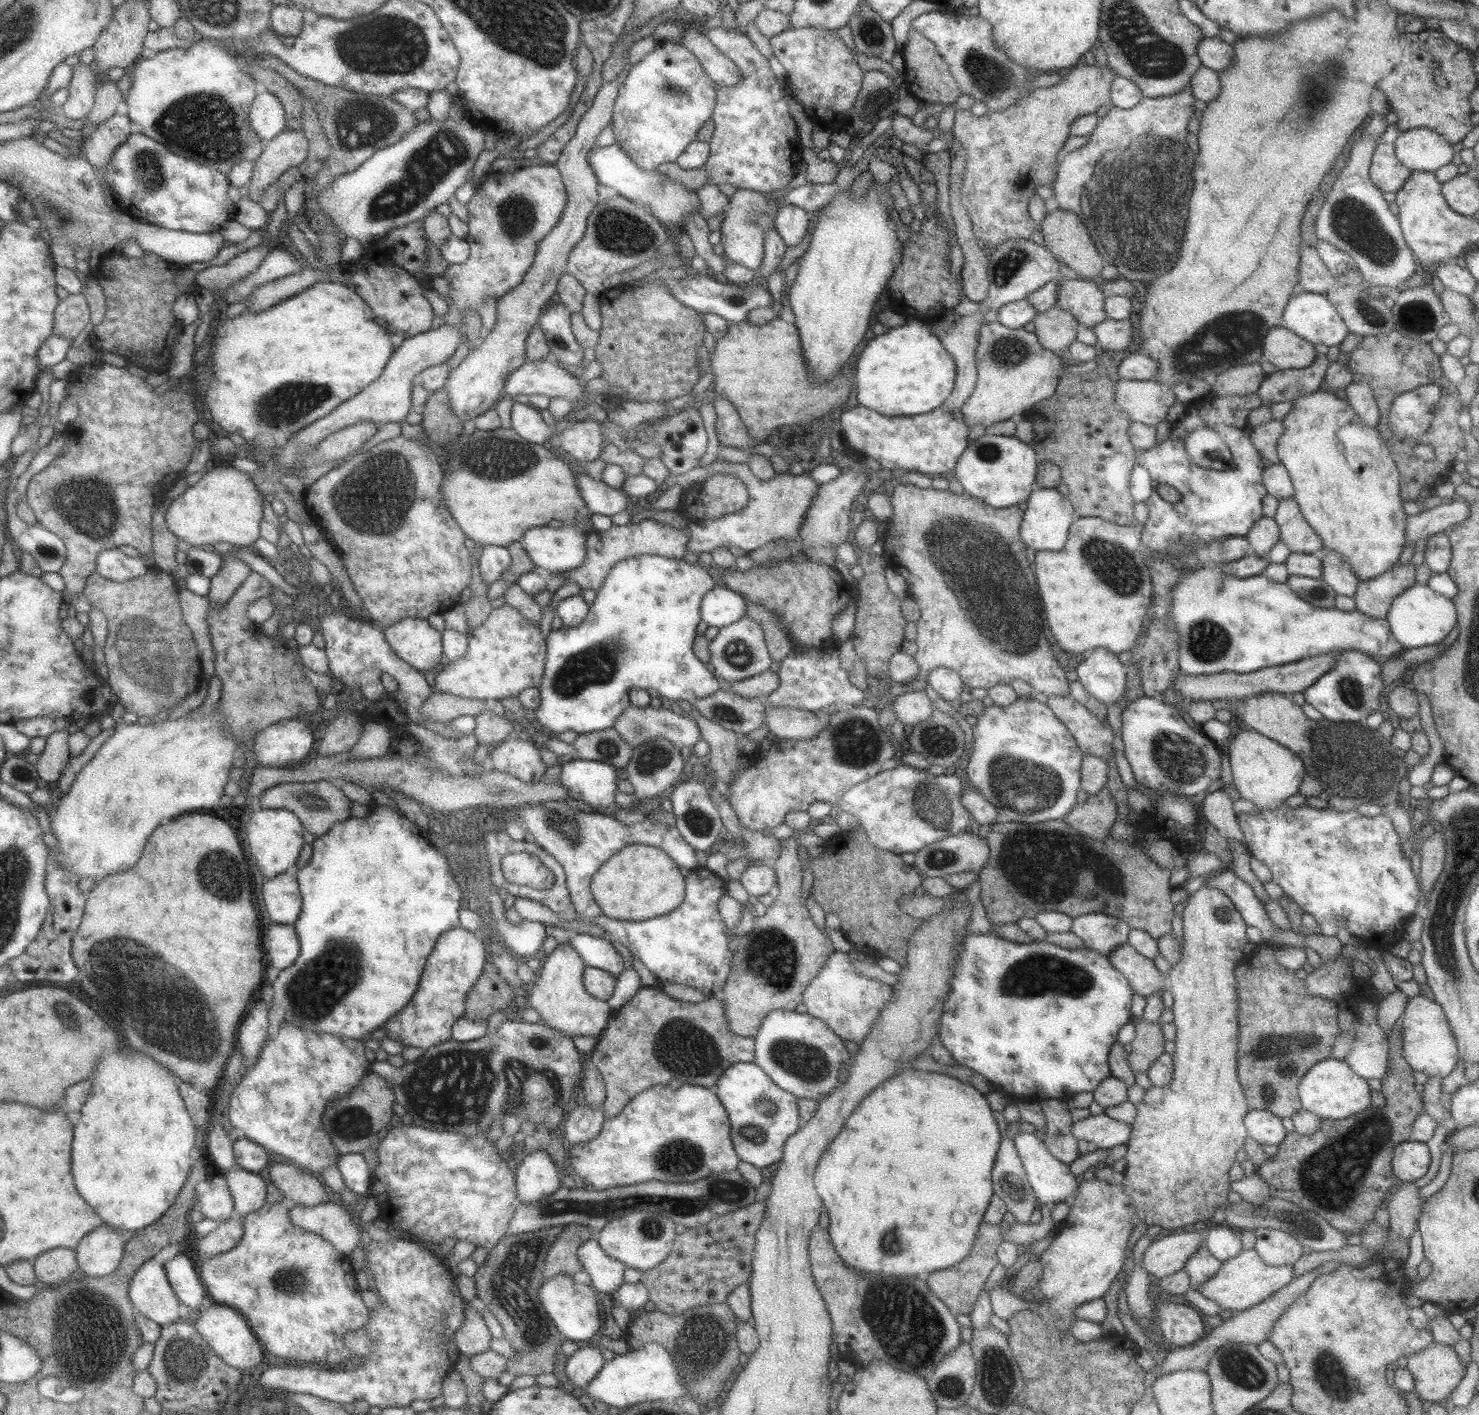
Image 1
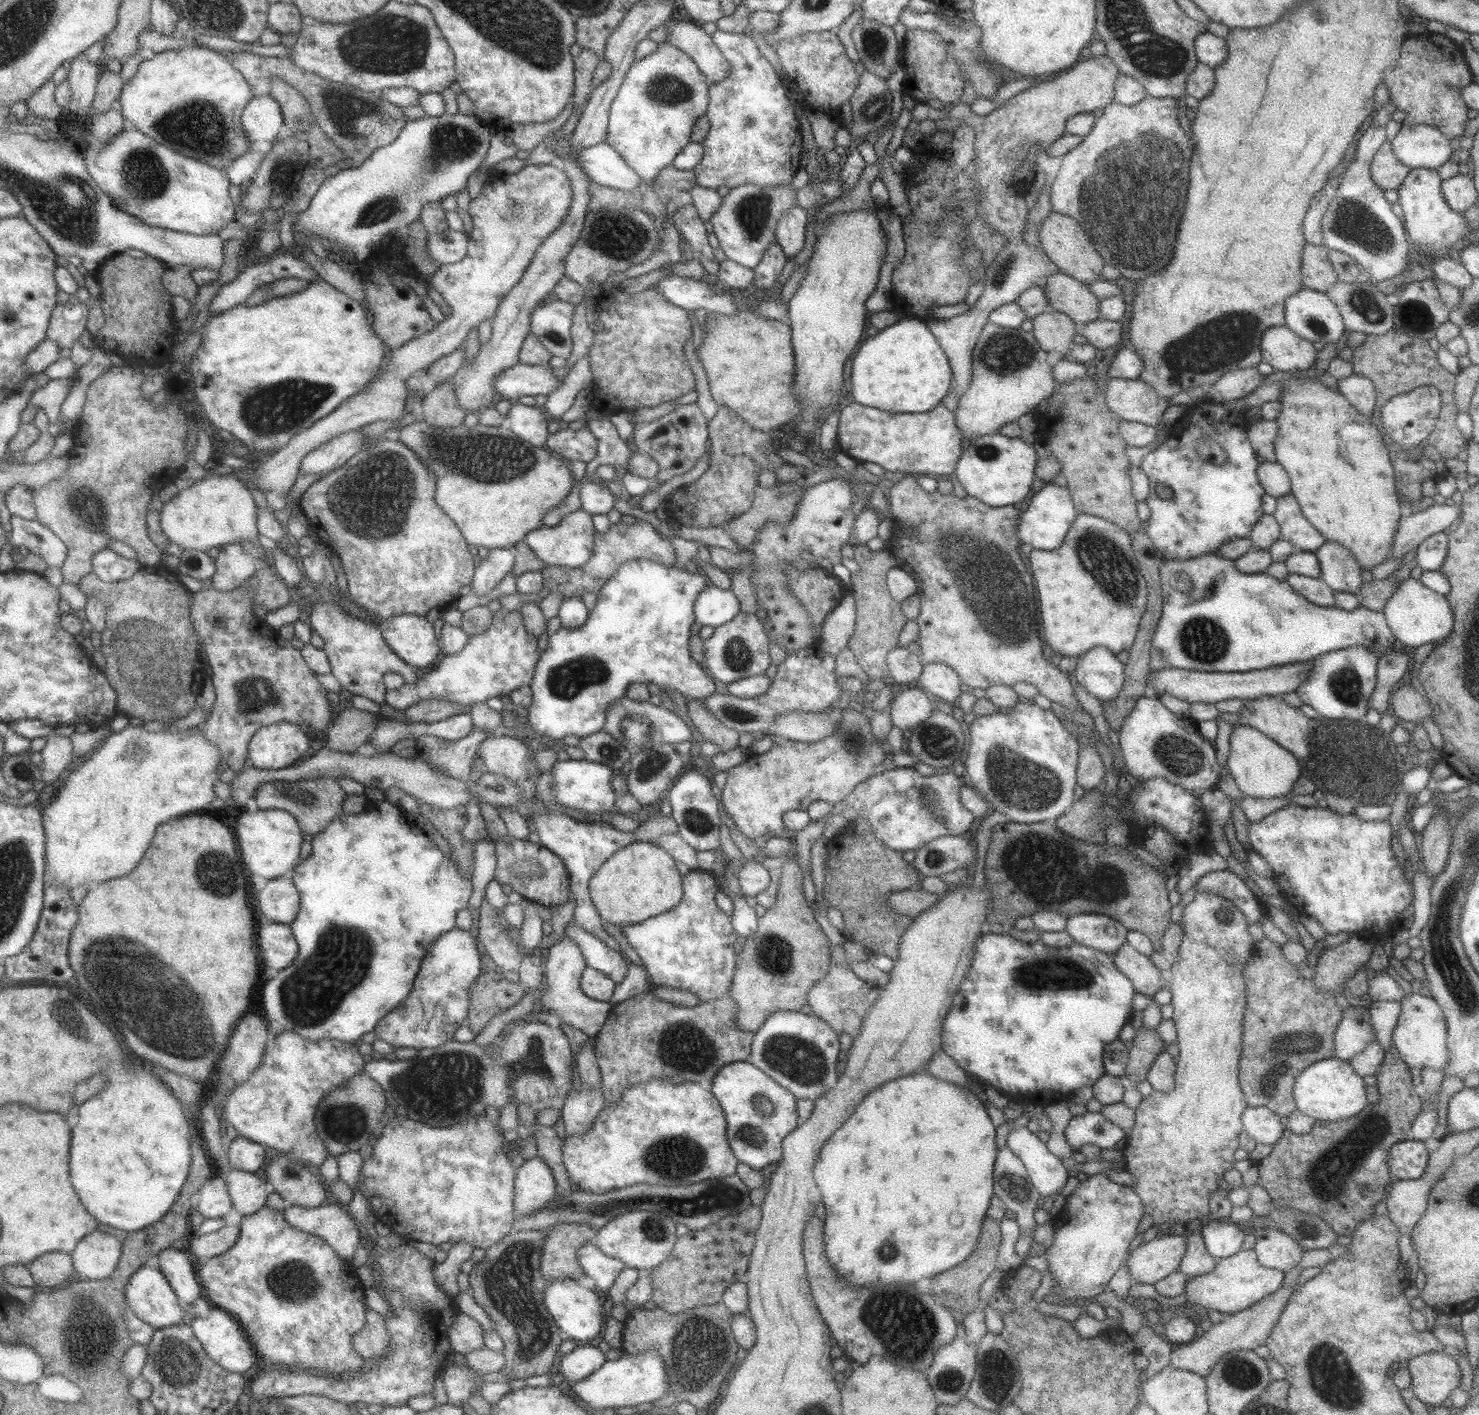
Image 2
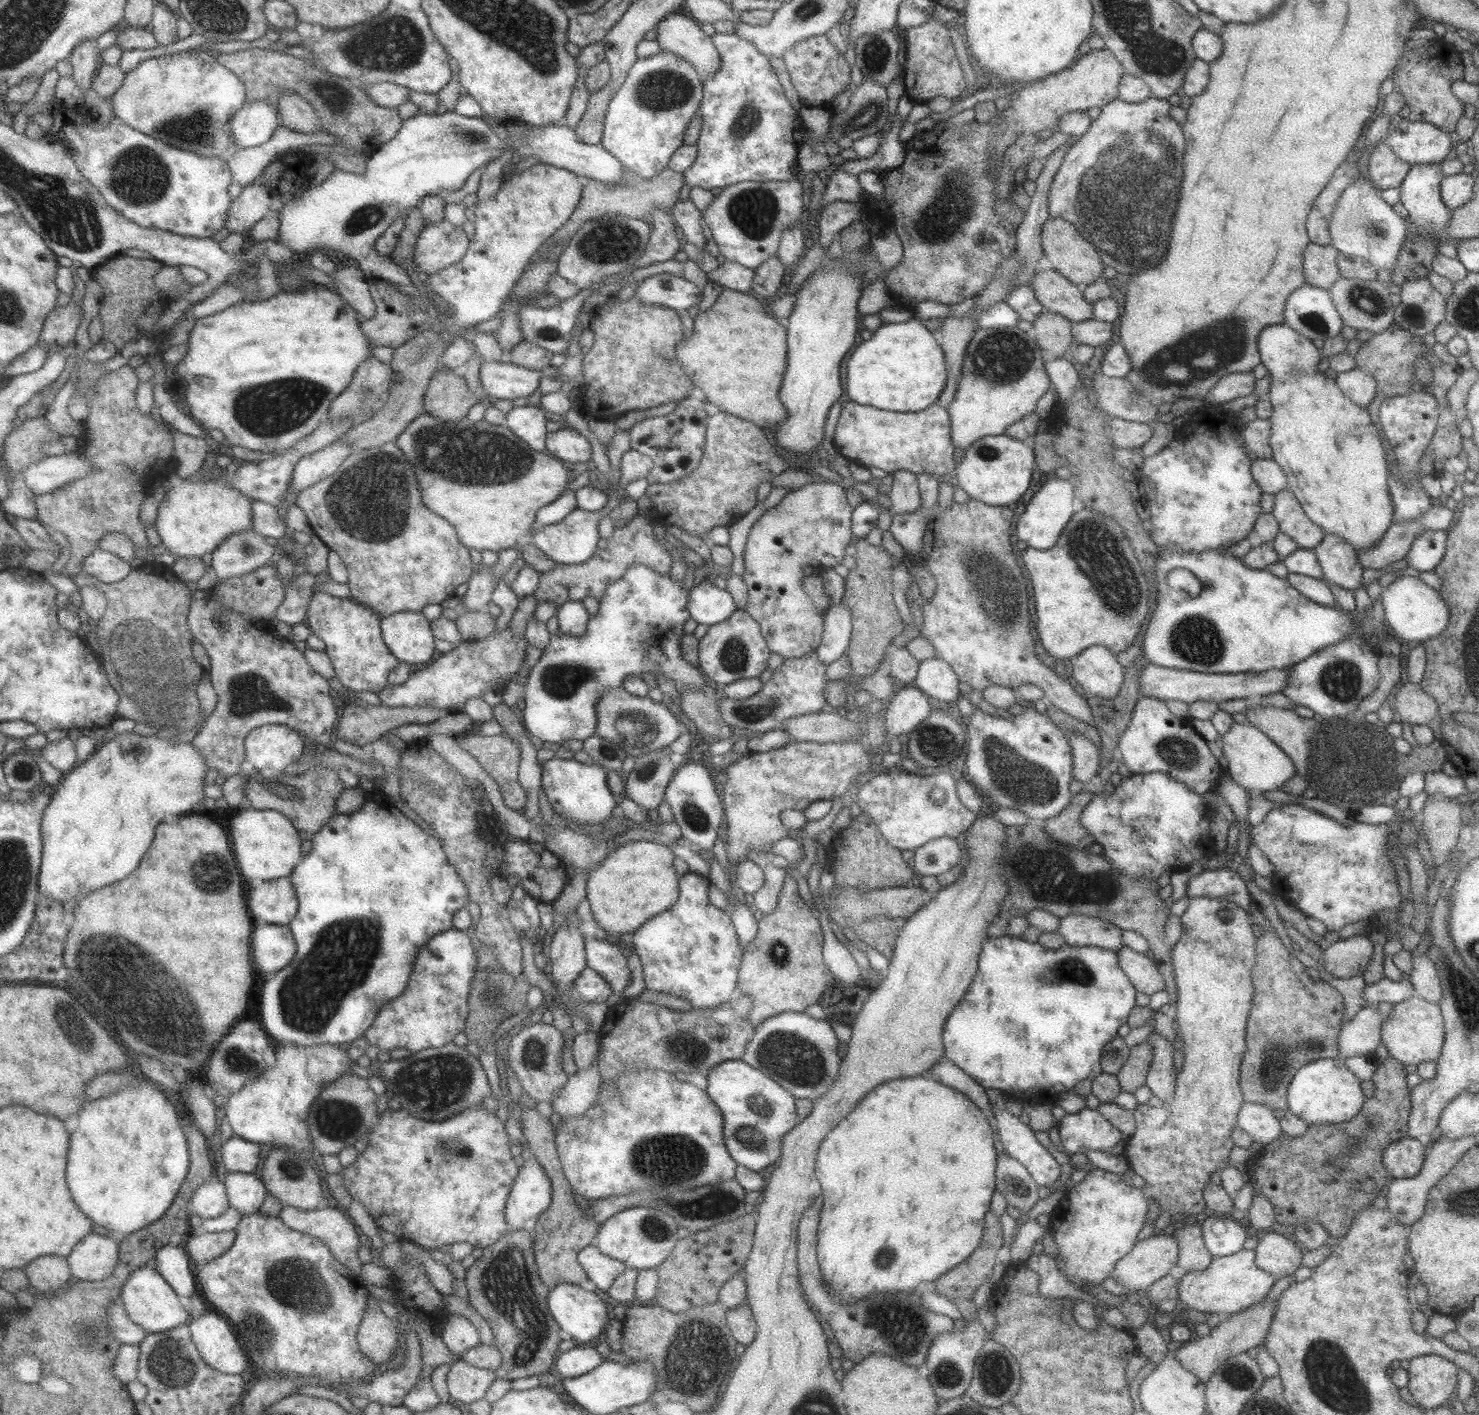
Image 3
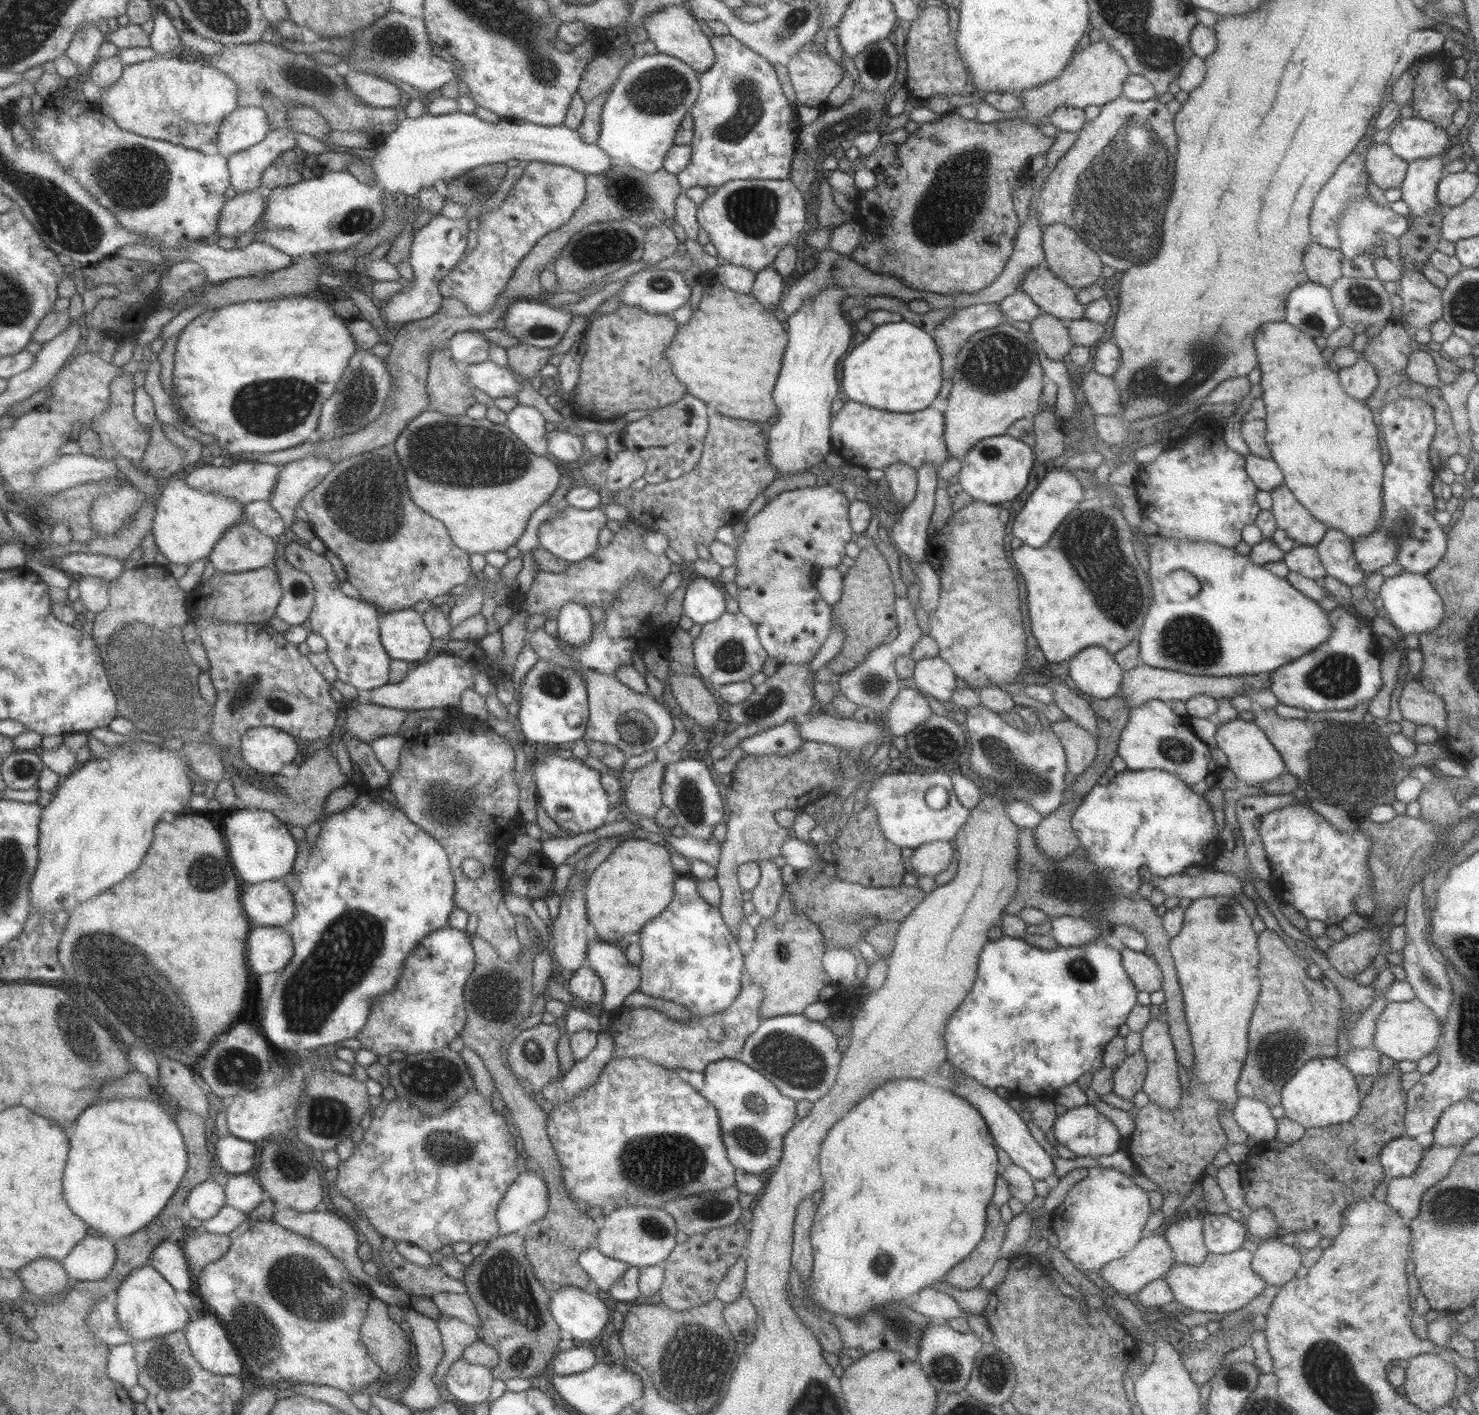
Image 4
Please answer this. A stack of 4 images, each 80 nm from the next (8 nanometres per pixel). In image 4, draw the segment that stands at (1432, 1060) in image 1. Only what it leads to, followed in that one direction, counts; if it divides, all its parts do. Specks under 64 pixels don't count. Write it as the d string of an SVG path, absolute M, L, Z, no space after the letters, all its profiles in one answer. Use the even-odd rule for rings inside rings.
M1417 998L1410 1001L1390 1001L1387 1003L1384 1012L1377 1016L1373 1046L1381 1054L1393 1058L1396 1063L1401 1060L1417 1062L1440 1045L1441 1028L1442 1026L1432 1009Z

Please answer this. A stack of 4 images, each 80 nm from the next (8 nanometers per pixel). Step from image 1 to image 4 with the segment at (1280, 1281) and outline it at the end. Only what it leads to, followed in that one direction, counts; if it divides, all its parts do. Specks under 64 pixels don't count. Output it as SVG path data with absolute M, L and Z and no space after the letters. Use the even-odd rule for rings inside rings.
M1243 1247L1234 1253L1214 1254L1208 1256L1198 1266L1184 1263L1174 1263L1165 1274L1168 1288L1174 1293L1174 1300L1183 1307L1196 1312L1223 1314L1236 1312L1244 1308L1250 1300L1258 1296L1267 1285L1251 1267L1253 1254Z

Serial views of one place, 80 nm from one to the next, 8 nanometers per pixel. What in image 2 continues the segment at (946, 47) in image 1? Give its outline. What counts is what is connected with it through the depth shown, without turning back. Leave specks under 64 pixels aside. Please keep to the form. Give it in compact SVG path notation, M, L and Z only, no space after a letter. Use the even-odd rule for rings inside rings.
M906 8L901 12L899 16L899 22L901 22L908 29L921 28L929 31L936 31L943 39L948 43L949 51L955 58L955 61L959 64L959 69L966 72L966 75L973 83L975 93L981 94L986 98L992 96L998 87L1008 83L1009 81L1018 78L1014 72L996 64L990 62L985 56L979 40L981 39L981 28L975 24L974 21L966 22L957 16L941 16L939 13L920 13L912 12Z

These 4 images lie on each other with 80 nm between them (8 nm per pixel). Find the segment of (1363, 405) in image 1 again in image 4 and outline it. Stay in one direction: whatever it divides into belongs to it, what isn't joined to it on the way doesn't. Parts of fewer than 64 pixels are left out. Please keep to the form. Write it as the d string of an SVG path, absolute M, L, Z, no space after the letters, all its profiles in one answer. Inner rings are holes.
M1361 354L1356 364L1340 368L1338 374L1344 390L1364 402L1379 385L1377 370Z

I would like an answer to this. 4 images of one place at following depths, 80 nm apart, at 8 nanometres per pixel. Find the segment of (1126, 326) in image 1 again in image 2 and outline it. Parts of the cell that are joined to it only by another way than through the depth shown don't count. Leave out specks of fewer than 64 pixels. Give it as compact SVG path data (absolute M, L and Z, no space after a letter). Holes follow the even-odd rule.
M1096 319L1087 322L1084 328L1077 331L1077 334L1084 336L1086 343L1096 349L1107 349L1116 347L1122 348L1121 338L1124 334L1122 323L1106 319Z

